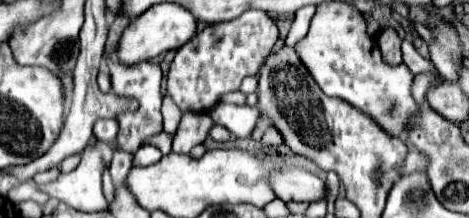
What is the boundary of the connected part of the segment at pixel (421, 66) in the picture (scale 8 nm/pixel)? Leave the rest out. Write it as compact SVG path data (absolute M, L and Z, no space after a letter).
M404 39L402 41L401 50L403 62L409 67L410 71L414 75L433 72L439 80L442 80L442 77L438 73L432 61L431 64L428 64L428 61L417 52L411 41Z

